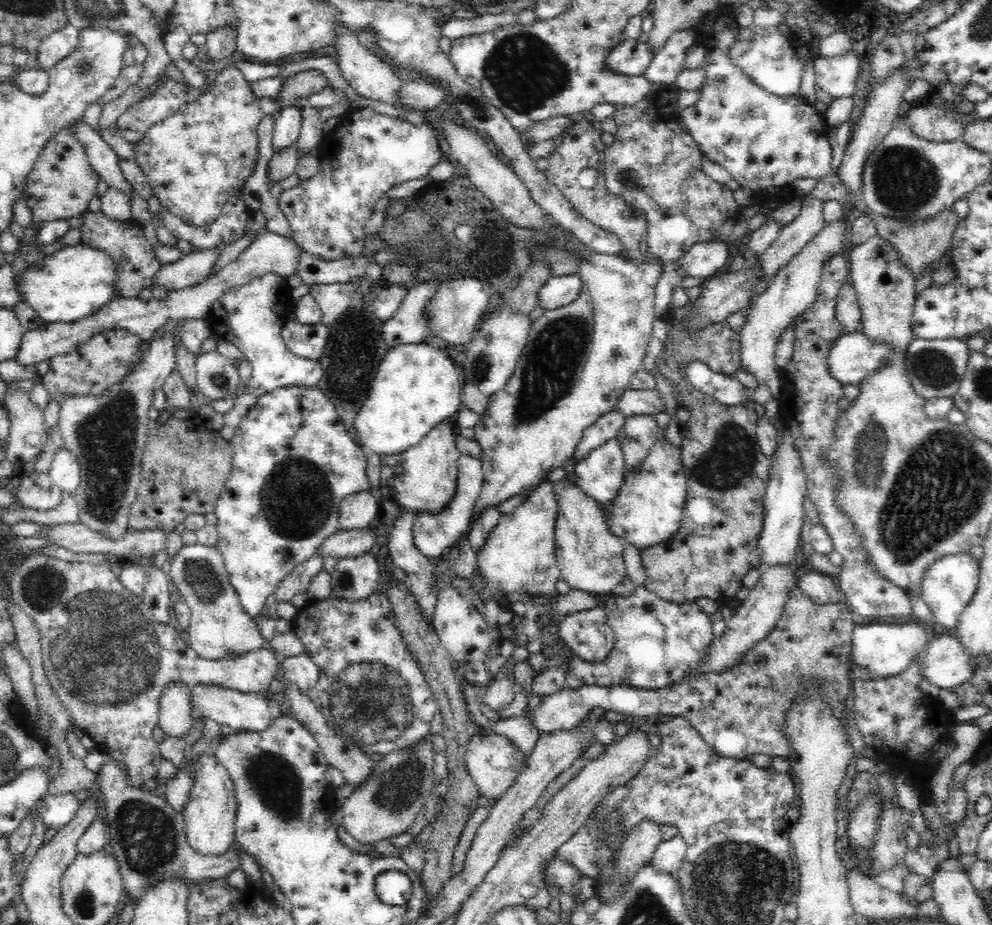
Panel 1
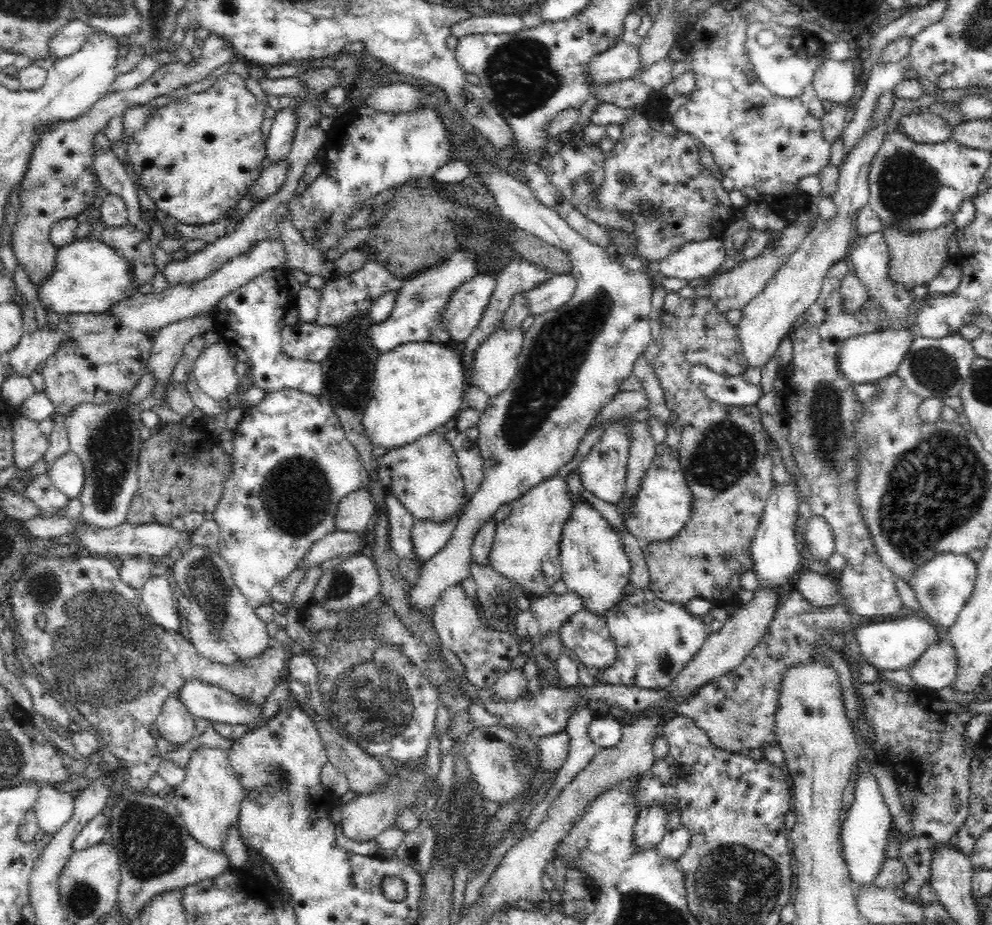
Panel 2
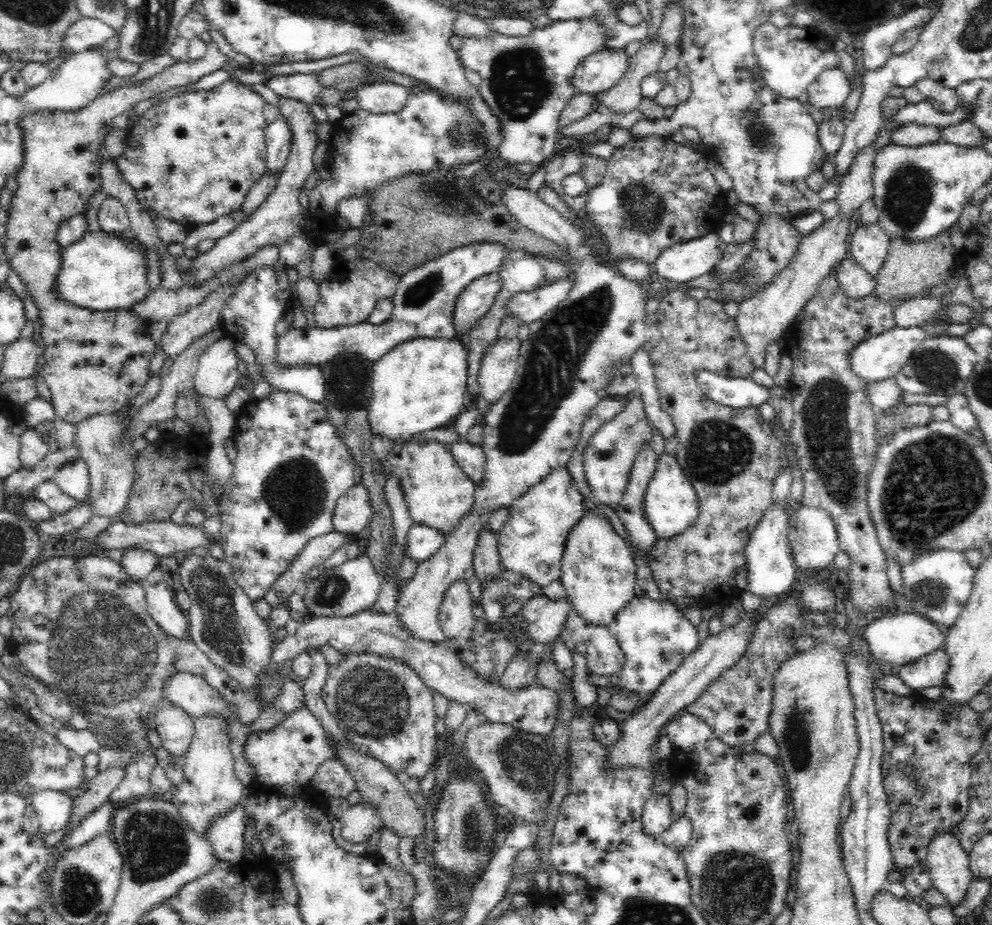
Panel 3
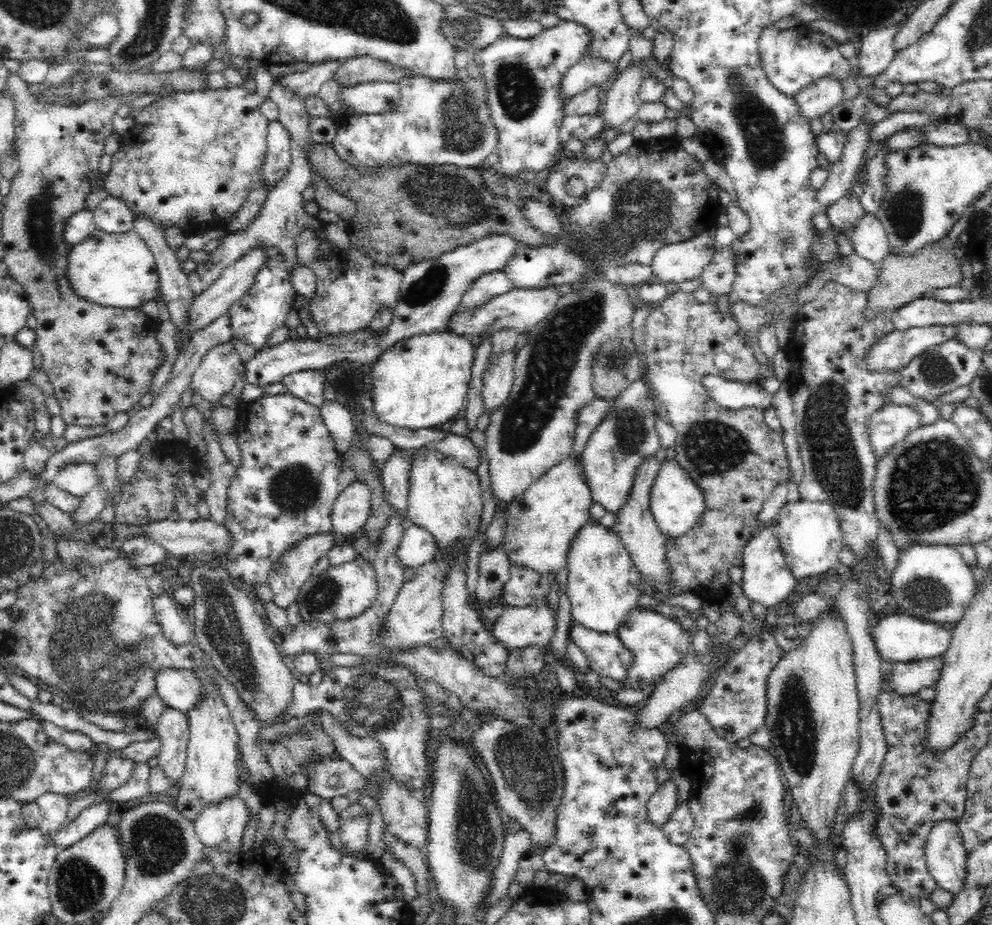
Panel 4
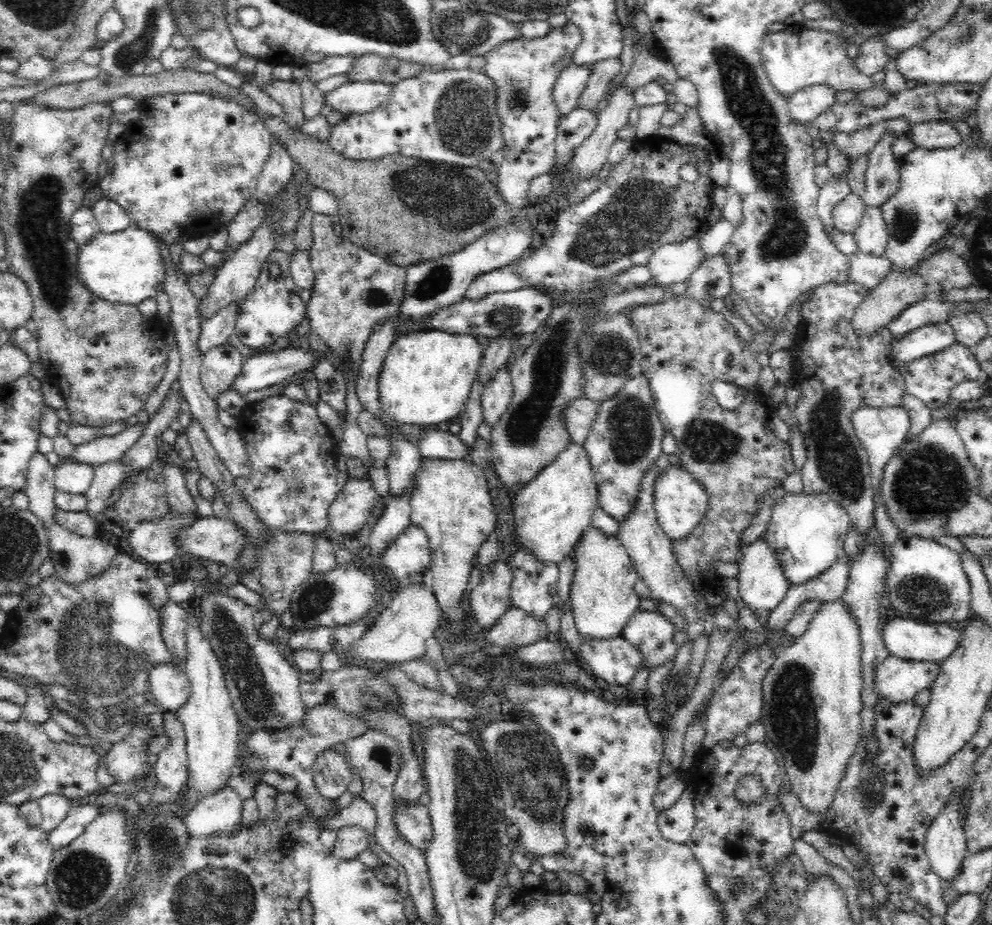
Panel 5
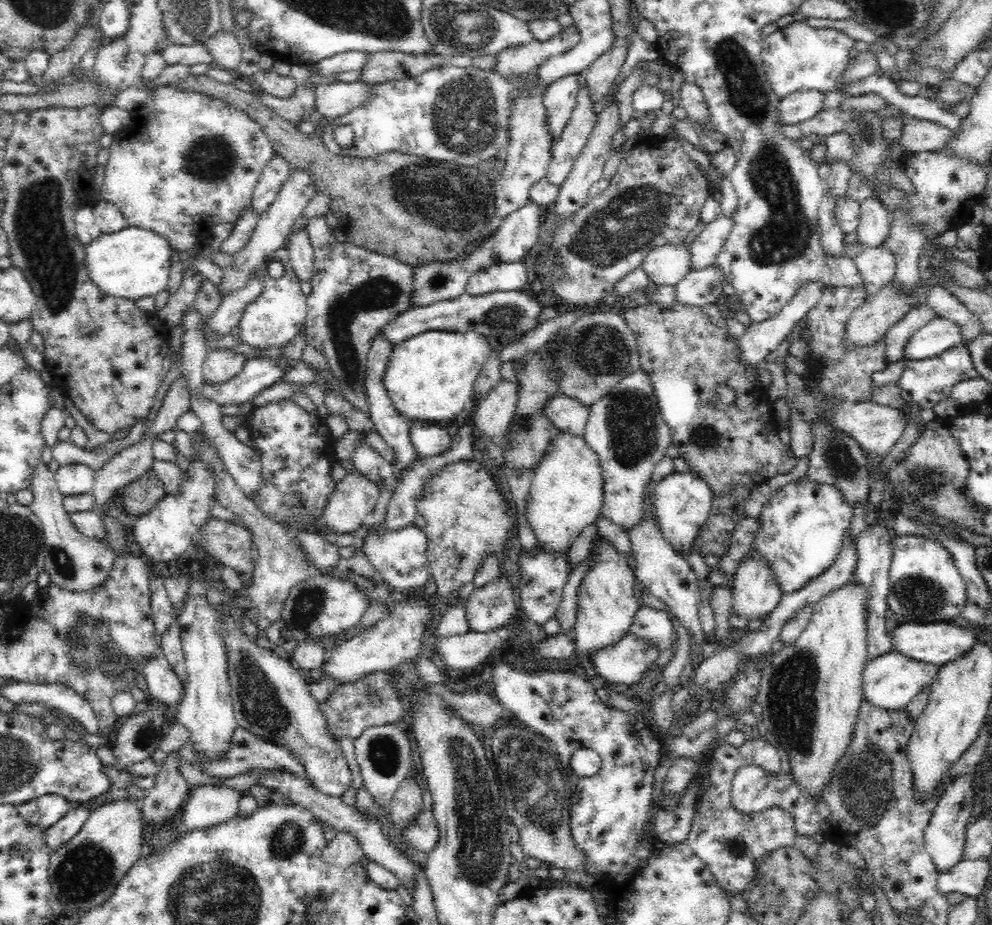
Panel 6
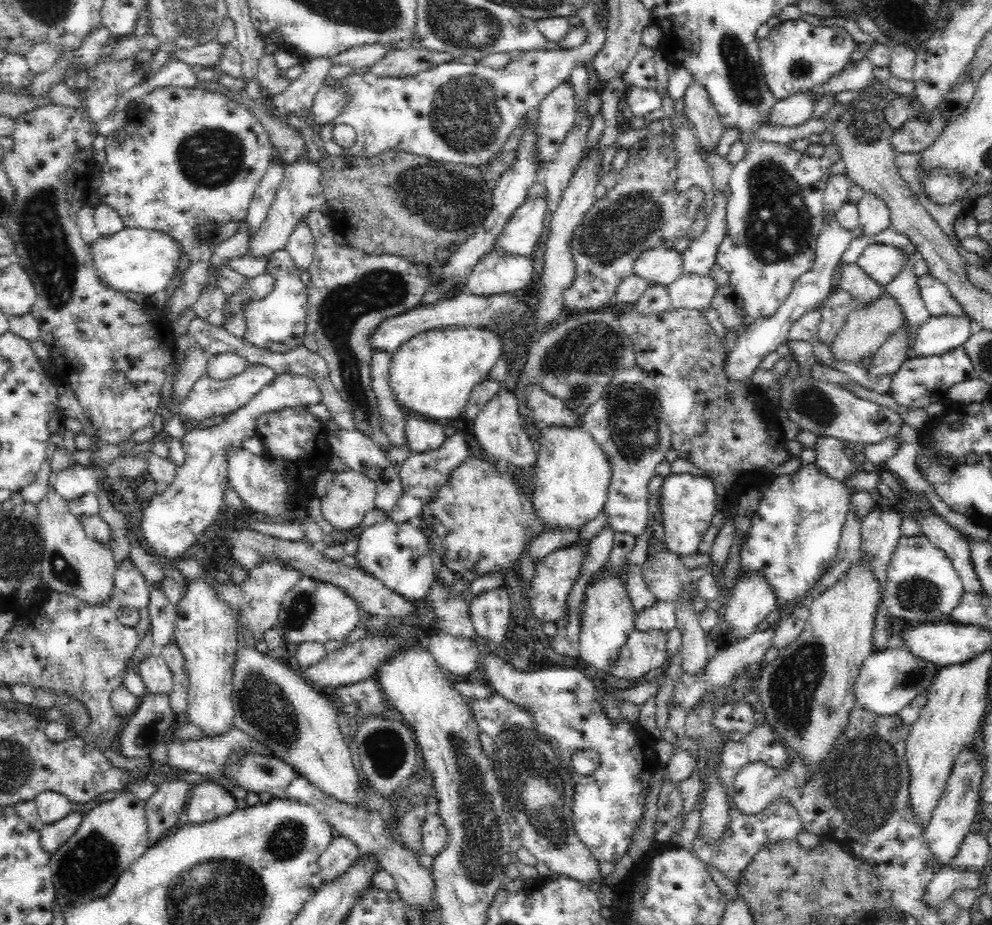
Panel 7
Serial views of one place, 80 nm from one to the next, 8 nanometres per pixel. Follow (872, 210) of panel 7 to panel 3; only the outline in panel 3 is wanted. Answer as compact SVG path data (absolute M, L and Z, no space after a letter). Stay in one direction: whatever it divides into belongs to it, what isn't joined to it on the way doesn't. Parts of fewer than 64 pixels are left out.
M860 224L851 235L850 256L875 278L886 260L892 239L879 224Z

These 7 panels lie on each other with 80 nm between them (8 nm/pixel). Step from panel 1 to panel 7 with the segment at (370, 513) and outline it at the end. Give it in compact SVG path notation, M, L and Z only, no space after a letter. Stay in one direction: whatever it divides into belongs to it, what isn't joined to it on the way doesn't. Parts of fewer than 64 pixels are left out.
M349 468L334 472L332 482L327 484L326 493L320 498L322 516L337 531L350 530L354 526L361 526L364 515L375 508L376 493L376 482L374 482L374 479L368 478L366 474Z

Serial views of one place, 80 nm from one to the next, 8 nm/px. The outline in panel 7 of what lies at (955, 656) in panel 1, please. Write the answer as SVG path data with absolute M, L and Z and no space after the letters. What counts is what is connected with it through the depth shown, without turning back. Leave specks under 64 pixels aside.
M906 646L872 651L860 666L856 682L852 686L854 706L868 711L874 717L898 715L902 708L931 686L938 671L936 665L914 655Z

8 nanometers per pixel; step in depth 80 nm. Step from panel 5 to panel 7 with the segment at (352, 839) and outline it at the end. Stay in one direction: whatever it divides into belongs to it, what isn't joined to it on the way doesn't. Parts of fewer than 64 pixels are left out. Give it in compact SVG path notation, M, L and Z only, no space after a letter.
M344 836L333 838L328 848L322 852L318 860L320 865L319 877L323 884L332 882L360 856L358 847Z

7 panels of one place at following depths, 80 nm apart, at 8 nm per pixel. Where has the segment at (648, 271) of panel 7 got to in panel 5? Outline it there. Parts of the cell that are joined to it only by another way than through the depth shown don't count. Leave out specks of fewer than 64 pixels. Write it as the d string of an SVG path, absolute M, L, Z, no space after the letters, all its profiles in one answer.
M691 237L685 242L656 248L646 266L651 272L653 284L668 290L671 284L684 282L703 261L704 257L698 251L698 239Z

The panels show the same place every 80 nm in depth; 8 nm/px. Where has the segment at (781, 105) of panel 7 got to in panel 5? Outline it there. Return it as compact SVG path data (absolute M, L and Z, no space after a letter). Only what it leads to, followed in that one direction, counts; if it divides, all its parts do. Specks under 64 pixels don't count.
M812 86L785 97L787 115L792 122L805 123L822 114L835 102L836 92L827 86Z

